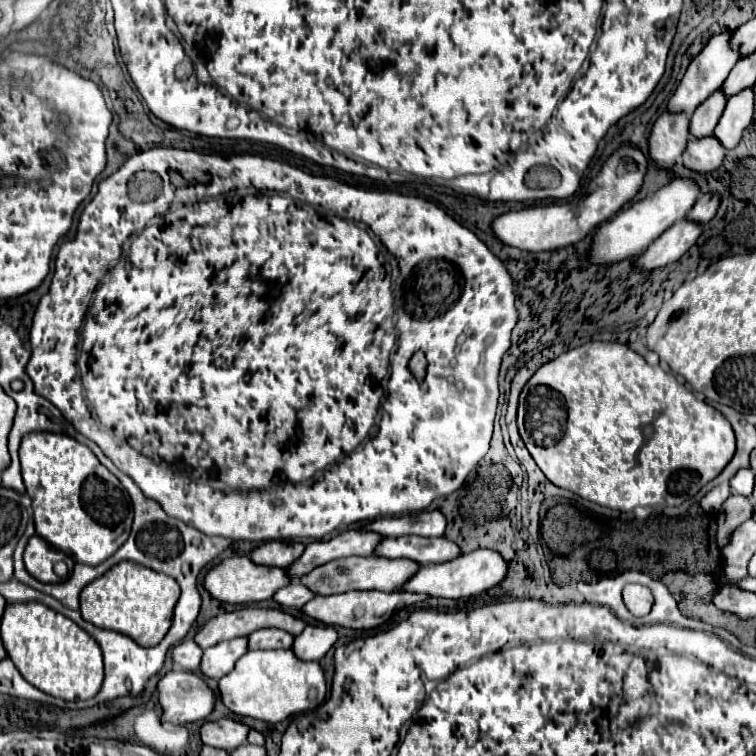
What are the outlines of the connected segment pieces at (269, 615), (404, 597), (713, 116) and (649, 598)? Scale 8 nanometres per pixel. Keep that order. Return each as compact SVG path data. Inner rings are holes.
M244 606L234 612L224 612L206 622L206 626L196 634L196 642L200 648L210 648L218 642L232 640L236 636L248 636L250 632L258 628L282 628L294 636L298 636L306 620L290 616L288 612L282 612L278 608L262 608L262 606Z
M352 590L352 592L332 594L332 596L316 596L302 610L310 618L320 620L324 624L334 624L334 626L338 624L338 626L346 626L346 628L354 628L354 630L368 630L368 628L376 628L382 622L386 622L396 610L400 610L404 606L412 606L422 600L426 600L426 596L414 596L412 592L402 592L402 590L394 590L394 592Z
M718 88L716 92L712 92L694 112L694 116L690 118L690 132L694 136L710 136L718 124L718 118L724 112L726 106L726 96L724 90Z
M628 584L622 592L624 596L624 604L626 608L634 614L634 616L646 616L652 610L654 604L654 596L652 592L642 586L642 584Z

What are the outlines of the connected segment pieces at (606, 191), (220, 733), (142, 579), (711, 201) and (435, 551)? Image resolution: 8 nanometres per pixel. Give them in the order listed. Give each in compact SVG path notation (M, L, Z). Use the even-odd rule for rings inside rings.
M624 144L608 156L598 176L588 184L586 196L582 200L566 202L560 206L548 204L548 206L530 206L518 212L506 212L494 220L492 224L494 234L504 244L528 252L544 252L576 244L584 240L596 226L610 220L626 202L634 198L634 194L640 190L644 182L646 170L648 170L646 154L634 144Z
M232 718L210 720L210 722L204 722L200 728L200 736L206 746L222 748L228 752L232 752L234 748L244 744L248 732L250 732L250 728L246 724L232 720Z
M120 562L84 586L80 592L80 614L86 622L104 630L118 630L134 638L140 646L156 646L172 626L172 612L178 598L180 586L174 578L134 562Z
M704 192L704 194L700 194L700 198L694 204L694 208L690 210L688 218L706 224L708 220L714 218L718 206L720 206L720 194L718 192Z
M398 536L398 538L384 538L382 544L376 548L376 554L388 558L410 558L416 560L420 566L426 566L454 560L460 554L460 546L448 540L446 536L440 538Z

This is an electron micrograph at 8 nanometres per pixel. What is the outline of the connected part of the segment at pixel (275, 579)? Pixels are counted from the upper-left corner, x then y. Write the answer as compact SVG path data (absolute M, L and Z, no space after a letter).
M232 556L228 560L222 560L216 564L204 578L204 588L218 600L230 602L230 604L242 604L242 602L260 602L270 600L276 590L290 584L290 574L286 568L276 566L260 566L254 564L246 556Z

